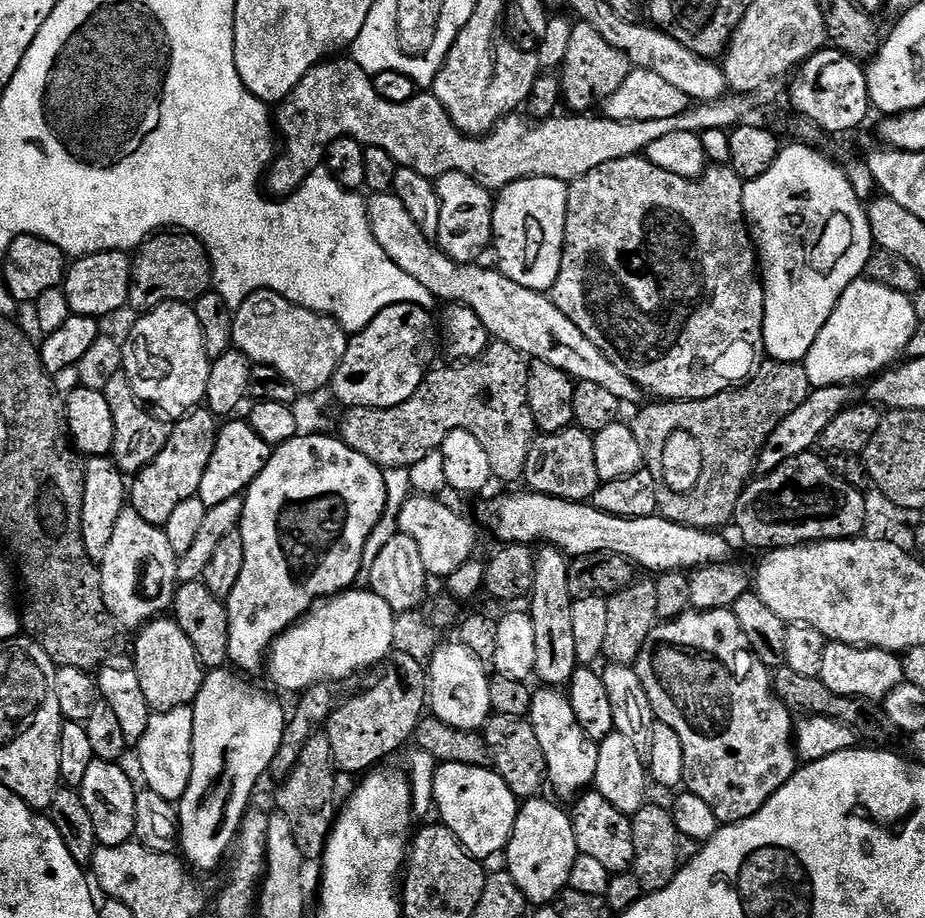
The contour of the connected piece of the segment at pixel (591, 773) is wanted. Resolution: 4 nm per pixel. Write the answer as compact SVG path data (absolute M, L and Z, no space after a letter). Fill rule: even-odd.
M544 686L539 690L532 694L530 719L534 734L538 734L538 742L542 745L542 754L546 754L547 783L560 796L579 797L596 783L599 743L591 740L586 730L578 726L574 706L570 706L563 691L552 686Z

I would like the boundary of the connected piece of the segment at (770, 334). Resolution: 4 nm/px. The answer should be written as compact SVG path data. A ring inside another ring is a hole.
M803 142L795 143L790 145L789 148L788 145L781 147L774 166L770 166L770 170L766 170L766 174L762 174L762 178L749 180L744 185L744 219L748 225L753 245L758 253L758 271L764 285L763 351L767 355L769 352L772 355L769 357L777 364L799 364L806 358L806 354L810 354L810 346L814 346L822 326L826 326L830 314L836 309L836 303L842 298L844 291L855 280L859 280L865 275L868 259L872 257L874 251L874 241L872 239L872 231L870 230L870 222L868 221L868 213L864 210L856 212L856 207L858 207L856 191L852 183L848 181L848 176L844 172L843 167L837 161L835 164L830 157L823 156L820 150L817 150L815 147Z

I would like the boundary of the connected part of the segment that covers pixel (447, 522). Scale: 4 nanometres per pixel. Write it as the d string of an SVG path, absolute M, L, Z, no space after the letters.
M414 494L410 496L399 514L397 529L401 535L413 537L421 551L422 564L431 577L447 579L447 576L473 559L476 548L476 534L471 524L441 499L431 495Z

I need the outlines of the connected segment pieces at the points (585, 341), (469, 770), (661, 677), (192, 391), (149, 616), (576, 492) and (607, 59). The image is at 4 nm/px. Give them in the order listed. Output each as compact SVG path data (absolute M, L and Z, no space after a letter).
M377 192L367 201L370 230L386 250L386 258L398 266L398 270L406 270L410 278L426 286L437 301L448 304L465 304L478 318L482 318L482 326L486 326L489 337L493 341L514 346L525 358L541 364L549 364L562 370L577 382L594 382L614 394L625 405L641 403L642 390L545 293L526 290L526 286L518 286L518 282L510 282L495 267L480 268L479 263L459 264L446 255L439 246L430 239L429 233L410 218L406 206L392 192Z
M440 764L432 791L439 823L448 827L469 854L477 858L496 856L507 849L518 811L518 797L491 767Z
M715 608L710 612L697 612L689 610L683 612L677 620L666 620L657 623L646 638L642 650L638 654L634 665L638 678L642 678L642 686L646 690L646 698L650 698L652 713L656 715L657 721L674 730L678 734L678 742L682 742L682 754L684 755L684 784L687 791L692 792L710 810L714 810L717 821L721 825L737 824L739 820L750 818L766 806L766 802L782 786L790 782L790 778L798 767L798 757L794 751L794 716L787 706L780 701L772 690L772 672L767 664L763 664L750 646L750 638L746 638L746 630L738 626L738 618L732 613L731 608Z
M166 302L143 313L137 320L140 321L128 332L128 341L125 339L122 344L122 371L128 375L134 394L145 405L165 417L187 416L204 404L206 382L210 382L212 369L195 307L182 302Z
M131 506L118 514L110 546L98 567L104 601L121 628L139 630L171 609L178 587L179 565L174 546L170 546L170 538L166 538L161 525L146 522Z
M575 426L563 428L560 432L540 434L532 441L532 449L526 460L523 483L531 491L541 492L554 498L591 501L592 495L600 489L602 481L598 476L598 466L594 463L593 433L583 432Z
M583 22L573 23L570 50L566 50L564 67L559 73L560 84L564 87L563 103L567 107L569 104L573 113L591 113L595 109L592 107L607 102L633 71L626 54L622 54L622 50L614 50L614 46L610 46L610 42L606 42L606 38L594 30L594 26Z

